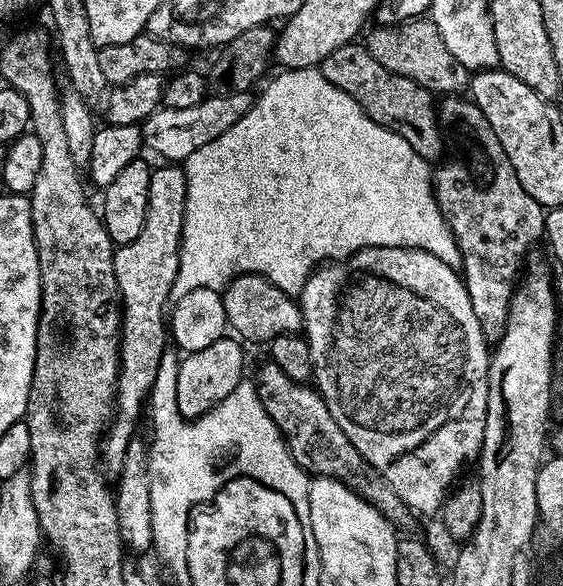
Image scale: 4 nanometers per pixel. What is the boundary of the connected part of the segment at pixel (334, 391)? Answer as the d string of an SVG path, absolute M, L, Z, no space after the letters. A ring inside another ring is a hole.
M373 247L362 249L350 259L316 268L303 292L298 294L297 304L303 312L302 332L312 355L313 381L325 399L333 419L337 419L337 427L341 427L341 431L349 435L349 443L353 443L353 447L357 447L357 451L361 451L361 455L365 455L365 459L369 459L369 463L373 463L373 467L385 475L389 487L397 491L399 498L411 508L412 514L438 514L453 486L460 480L459 472L462 471L463 464L466 461L474 462L482 453L487 418L487 372L491 366L491 353L488 339L481 331L481 323L473 312L473 303L469 303L469 291L462 276L452 266L437 259L437 255L420 249Z

